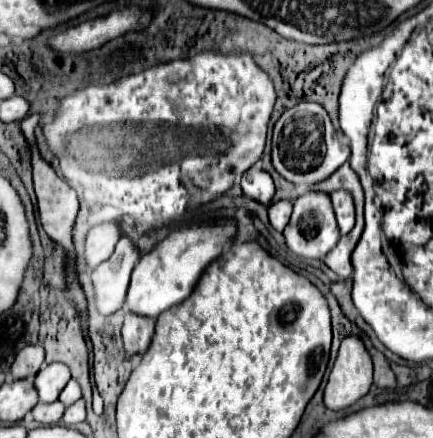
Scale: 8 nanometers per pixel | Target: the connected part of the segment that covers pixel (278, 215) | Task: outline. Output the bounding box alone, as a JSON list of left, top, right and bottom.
[269,200,291,232]

